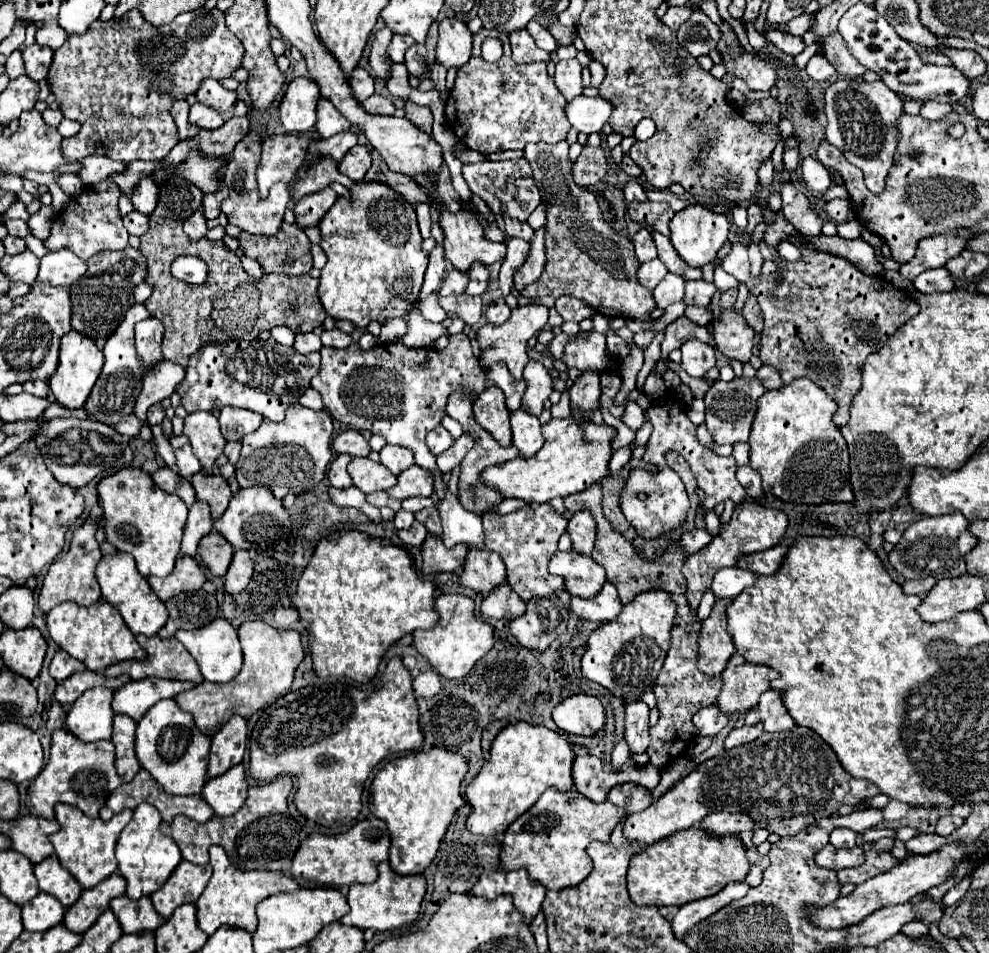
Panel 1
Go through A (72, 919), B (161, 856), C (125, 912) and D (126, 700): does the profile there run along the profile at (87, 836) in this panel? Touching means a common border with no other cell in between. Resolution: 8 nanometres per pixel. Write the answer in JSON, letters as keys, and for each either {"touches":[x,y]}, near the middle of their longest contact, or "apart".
{"A":{"touches":[100,882]},"B":{"touches":[117,841]},"C":"apart","D":"apart"}

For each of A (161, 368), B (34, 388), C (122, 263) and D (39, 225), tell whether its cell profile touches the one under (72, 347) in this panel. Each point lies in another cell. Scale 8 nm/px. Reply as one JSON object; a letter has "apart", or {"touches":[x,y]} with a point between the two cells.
{"A":"apart","B":{"touches":[48,389]},"C":{"touches":[83,335]},"D":"apart"}

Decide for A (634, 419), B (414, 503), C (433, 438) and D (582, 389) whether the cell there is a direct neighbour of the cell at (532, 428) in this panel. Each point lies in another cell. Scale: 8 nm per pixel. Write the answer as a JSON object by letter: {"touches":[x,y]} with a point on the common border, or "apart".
{"A":"apart","B":"apart","C":"apart","D":"apart"}

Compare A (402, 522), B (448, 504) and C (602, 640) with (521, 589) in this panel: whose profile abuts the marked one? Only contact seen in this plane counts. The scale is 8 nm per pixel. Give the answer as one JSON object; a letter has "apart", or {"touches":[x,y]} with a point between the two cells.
{"A":"apart","B":{"touches":[483,529]},"C":"apart"}

